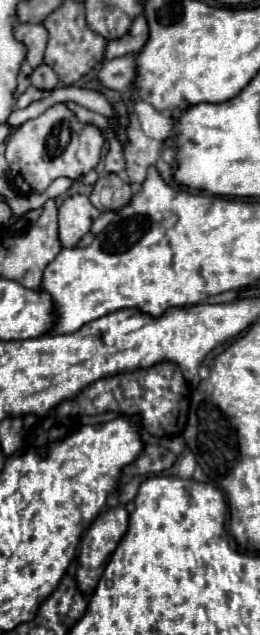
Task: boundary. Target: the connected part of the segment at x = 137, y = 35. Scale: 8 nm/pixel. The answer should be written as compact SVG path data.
M139 16L135 18L135 22L131 24L131 30L117 38L117 40L111 40L107 44L107 60L113 60L113 58L119 58L119 56L125 56L129 52L139 52L147 42L147 20L145 16Z

